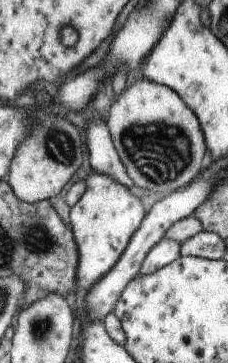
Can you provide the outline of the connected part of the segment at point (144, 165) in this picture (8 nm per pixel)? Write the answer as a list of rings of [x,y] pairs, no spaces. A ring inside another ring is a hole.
[[[137,79],[108,107],[105,121],[116,154],[135,187],[166,195],[185,187],[200,172],[205,153],[200,125],[181,98],[163,84]]]

